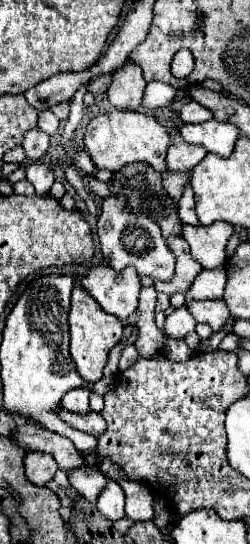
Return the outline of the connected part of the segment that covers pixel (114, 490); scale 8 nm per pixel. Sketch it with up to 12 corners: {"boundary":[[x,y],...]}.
{"boundary":[[108,481],[98,511],[110,521],[124,517],[124,489]]}

